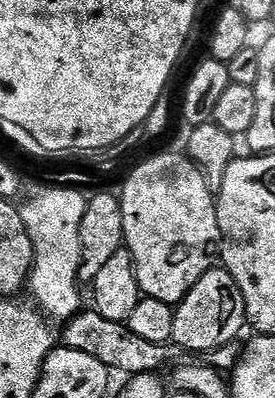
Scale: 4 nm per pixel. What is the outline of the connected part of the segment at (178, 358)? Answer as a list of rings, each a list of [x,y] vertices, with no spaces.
[[[93,309],[79,310],[72,319],[65,320],[63,331],[60,331],[60,339],[63,344],[72,349],[80,349],[80,353],[89,353],[96,357],[111,371],[123,370],[124,373],[132,375],[152,375],[161,372],[165,363],[178,365],[191,362],[191,352],[185,351],[177,345],[167,345],[156,341],[144,341],[132,333],[132,329],[125,323],[108,321],[108,317],[100,317],[100,313]]]

